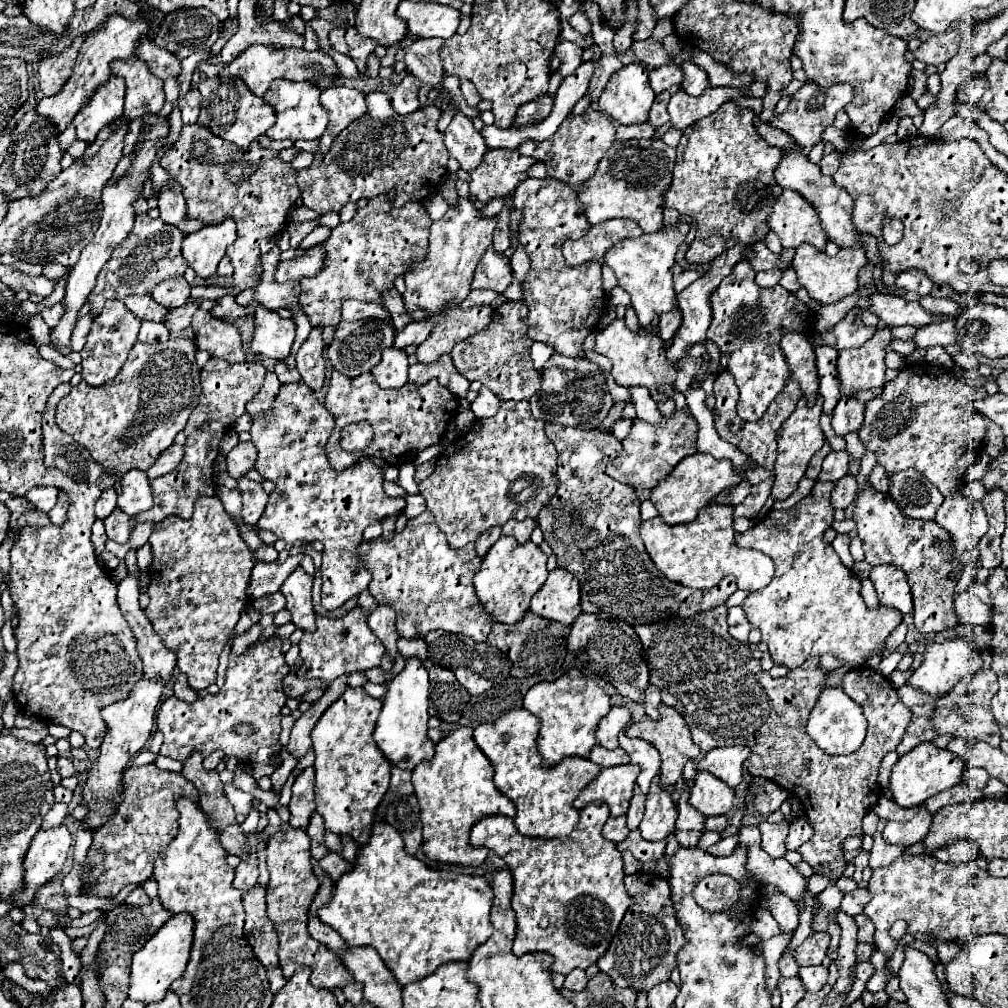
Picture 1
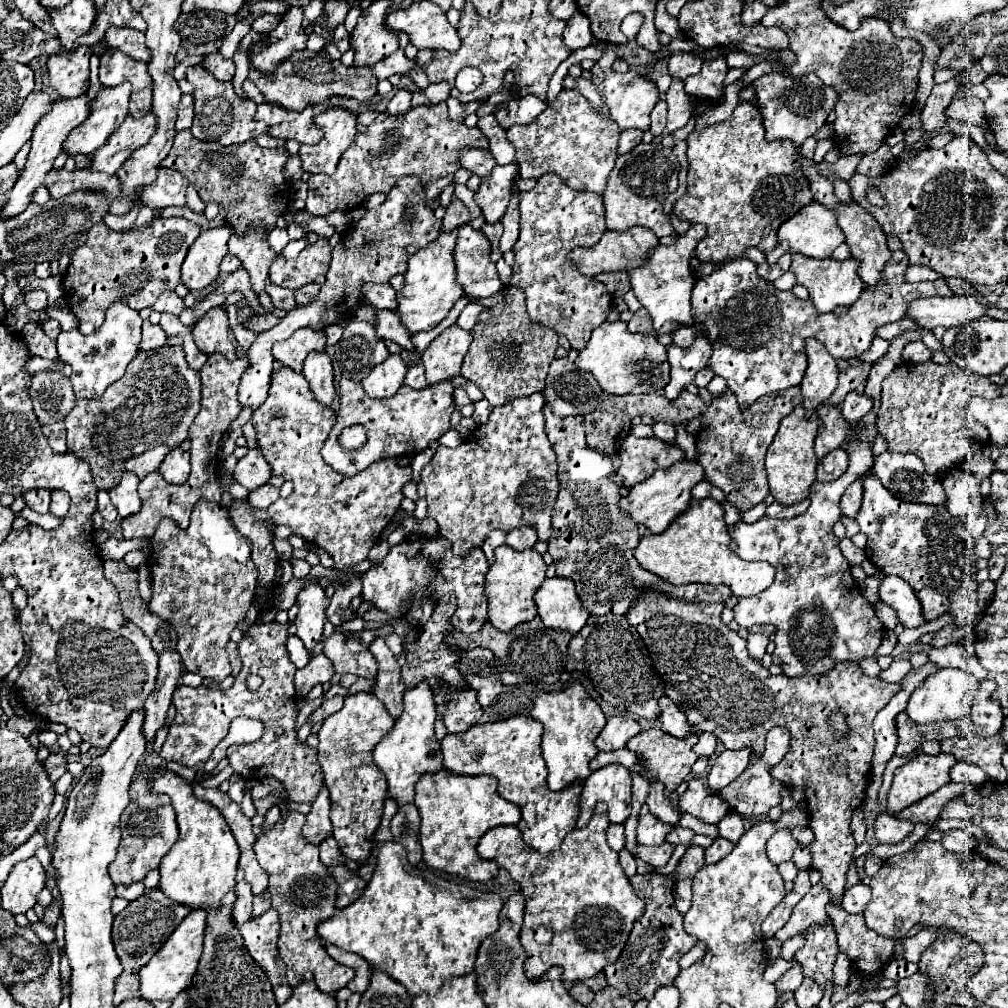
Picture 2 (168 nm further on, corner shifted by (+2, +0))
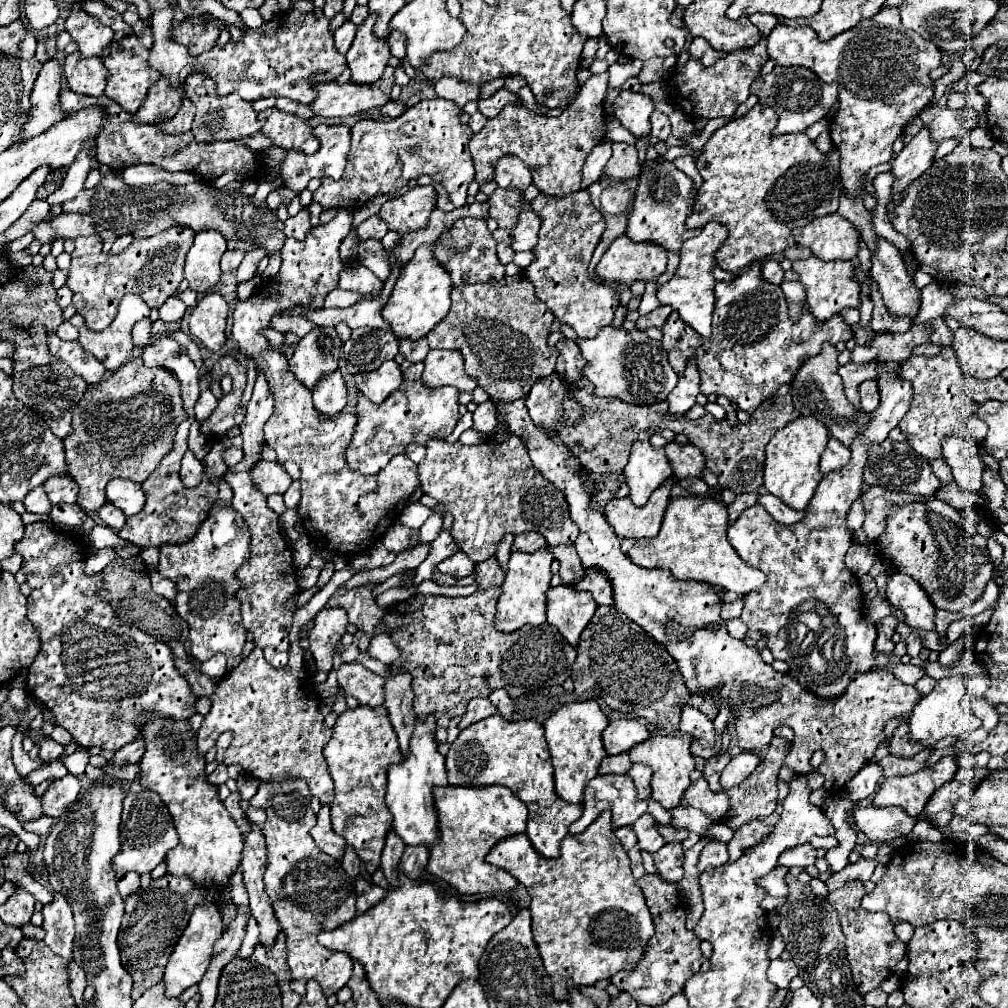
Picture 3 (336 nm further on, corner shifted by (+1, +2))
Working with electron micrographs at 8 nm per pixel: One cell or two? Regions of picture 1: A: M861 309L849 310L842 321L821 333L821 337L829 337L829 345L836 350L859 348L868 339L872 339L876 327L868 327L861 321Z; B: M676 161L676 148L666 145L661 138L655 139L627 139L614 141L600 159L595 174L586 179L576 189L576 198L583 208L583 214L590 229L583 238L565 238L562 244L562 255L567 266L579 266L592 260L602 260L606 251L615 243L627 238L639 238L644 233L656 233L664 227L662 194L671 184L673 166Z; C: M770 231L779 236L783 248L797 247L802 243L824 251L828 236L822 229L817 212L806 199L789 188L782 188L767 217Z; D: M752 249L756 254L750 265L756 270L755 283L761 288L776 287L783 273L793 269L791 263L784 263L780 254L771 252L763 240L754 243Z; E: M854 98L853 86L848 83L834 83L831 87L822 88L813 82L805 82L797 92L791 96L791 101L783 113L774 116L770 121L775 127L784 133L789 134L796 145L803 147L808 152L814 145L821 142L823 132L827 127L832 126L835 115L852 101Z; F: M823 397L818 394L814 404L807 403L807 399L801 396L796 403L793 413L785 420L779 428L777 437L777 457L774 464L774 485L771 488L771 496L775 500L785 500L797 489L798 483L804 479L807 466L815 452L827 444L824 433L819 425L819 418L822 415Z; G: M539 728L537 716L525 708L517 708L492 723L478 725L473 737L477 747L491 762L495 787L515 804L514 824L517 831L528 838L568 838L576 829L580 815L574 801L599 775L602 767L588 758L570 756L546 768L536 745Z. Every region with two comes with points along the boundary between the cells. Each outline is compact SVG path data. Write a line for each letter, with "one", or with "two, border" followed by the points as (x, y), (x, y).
A: one
B: two, border (590, 225), (616, 217), (630, 218), (643, 233)
C: one
D: two, border (784, 271), (780, 268), (771, 267), (756, 272)
E: one
F: one
G: one

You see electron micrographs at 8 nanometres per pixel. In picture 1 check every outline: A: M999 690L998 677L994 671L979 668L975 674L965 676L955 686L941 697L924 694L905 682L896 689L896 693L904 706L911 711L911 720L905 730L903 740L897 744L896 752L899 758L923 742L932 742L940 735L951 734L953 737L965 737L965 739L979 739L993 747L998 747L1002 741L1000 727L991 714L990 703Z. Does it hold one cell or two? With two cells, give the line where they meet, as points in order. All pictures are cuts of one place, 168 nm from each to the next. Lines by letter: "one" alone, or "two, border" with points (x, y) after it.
A: one

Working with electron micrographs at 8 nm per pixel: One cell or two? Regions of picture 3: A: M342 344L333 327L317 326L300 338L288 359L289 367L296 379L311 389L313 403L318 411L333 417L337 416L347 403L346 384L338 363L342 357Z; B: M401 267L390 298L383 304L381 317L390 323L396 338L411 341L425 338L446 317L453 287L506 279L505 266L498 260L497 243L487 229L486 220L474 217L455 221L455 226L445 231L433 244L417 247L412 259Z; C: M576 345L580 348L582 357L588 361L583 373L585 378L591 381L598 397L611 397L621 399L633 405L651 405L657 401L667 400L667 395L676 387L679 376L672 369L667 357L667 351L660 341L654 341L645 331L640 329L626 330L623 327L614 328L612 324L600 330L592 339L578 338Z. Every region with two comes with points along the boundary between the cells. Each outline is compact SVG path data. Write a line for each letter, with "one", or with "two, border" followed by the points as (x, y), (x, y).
A: two, border (338, 368), (322, 375), (313, 384), (311, 390)
B: two, border (433, 244), (433, 256), (449, 274), (450, 282), (453, 286)
C: one

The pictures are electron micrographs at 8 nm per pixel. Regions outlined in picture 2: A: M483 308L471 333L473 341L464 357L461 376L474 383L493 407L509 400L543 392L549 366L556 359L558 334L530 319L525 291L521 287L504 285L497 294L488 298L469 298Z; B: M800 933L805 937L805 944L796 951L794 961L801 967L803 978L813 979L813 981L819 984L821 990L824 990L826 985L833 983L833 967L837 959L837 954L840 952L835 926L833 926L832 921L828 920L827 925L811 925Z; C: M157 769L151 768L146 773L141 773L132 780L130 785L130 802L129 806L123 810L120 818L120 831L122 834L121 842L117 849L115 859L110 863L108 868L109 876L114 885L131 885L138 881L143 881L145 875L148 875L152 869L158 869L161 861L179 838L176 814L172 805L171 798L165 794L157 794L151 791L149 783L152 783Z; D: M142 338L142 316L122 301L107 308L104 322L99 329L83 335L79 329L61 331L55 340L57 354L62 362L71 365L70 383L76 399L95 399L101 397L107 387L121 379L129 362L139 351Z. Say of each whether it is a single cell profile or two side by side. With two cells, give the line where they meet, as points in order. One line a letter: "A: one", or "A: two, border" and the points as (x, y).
A: one
B: one
C: one
D: one

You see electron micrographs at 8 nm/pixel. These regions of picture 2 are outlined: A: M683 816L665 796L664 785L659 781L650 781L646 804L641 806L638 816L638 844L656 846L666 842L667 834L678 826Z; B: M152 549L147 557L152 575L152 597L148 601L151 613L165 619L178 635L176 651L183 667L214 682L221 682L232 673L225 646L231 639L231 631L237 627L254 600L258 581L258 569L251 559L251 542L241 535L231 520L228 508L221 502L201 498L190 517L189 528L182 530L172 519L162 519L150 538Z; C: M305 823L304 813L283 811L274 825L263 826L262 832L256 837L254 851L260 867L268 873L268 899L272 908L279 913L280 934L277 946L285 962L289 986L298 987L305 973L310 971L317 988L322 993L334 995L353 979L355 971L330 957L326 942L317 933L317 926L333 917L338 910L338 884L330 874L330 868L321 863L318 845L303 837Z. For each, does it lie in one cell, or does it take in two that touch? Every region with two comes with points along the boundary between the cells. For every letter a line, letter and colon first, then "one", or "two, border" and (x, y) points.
A: two, border (645, 805), (655, 816), (671, 828)
B: one
C: one

